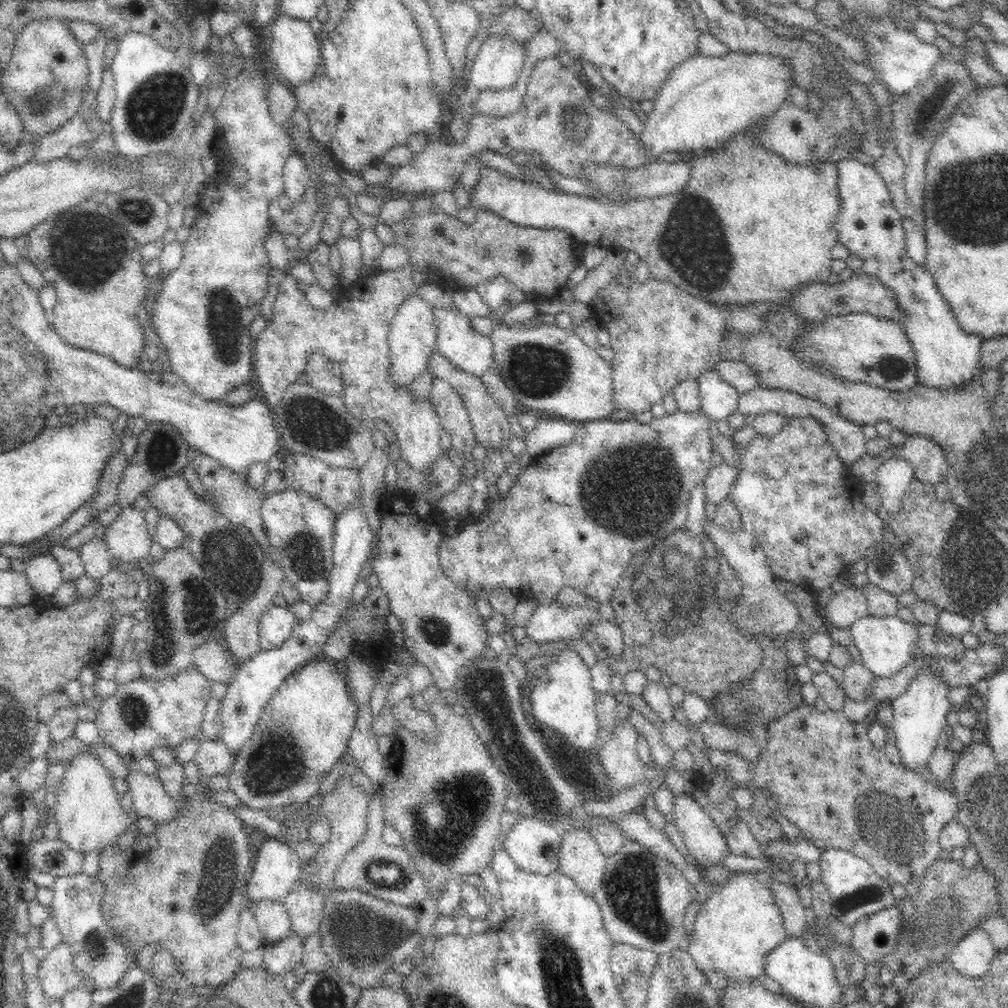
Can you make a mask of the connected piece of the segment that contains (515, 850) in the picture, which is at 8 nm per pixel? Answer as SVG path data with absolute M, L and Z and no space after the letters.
M524 816L506 840L522 873L552 877L559 870L563 837L554 825Z

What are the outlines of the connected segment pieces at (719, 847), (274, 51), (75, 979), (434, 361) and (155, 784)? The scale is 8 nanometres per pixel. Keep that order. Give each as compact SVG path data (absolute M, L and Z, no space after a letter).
M686 794L674 798L673 818L688 856L699 868L718 868L731 854L725 836L708 813Z
M279 14L271 24L272 38L270 42L270 56L274 62L273 70L278 71L278 80L292 88L300 88L302 84L310 82L320 58L320 46L317 35L312 31L309 21L296 20Z
M65 943L58 947L40 961L38 978L47 1000L62 1000L72 990L87 989L96 992L98 985L77 970L73 949Z
M439 352L431 359L428 372L432 372L436 375L436 378L444 380L454 391L458 392L462 403L464 403L464 409L467 411L466 415L470 418L475 439L480 446L489 447L490 445L494 445L501 448L502 443L508 442L508 438L511 435L509 417L492 397L492 394L490 394L486 384L482 380L464 375L462 371L452 367Z
M129 769L125 781L132 796L133 814L140 819L160 824L177 818L178 803L166 794L158 777L147 775L142 769Z

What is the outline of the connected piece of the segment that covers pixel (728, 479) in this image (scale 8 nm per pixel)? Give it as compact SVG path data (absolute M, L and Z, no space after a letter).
M722 462L719 466L713 467L703 483L705 504L720 506L724 500L729 498L734 480L736 480L736 471L732 466Z

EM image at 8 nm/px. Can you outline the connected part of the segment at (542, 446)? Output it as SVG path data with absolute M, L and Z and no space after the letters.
M544 416L532 430L525 431L525 452L528 452L531 458L547 453L555 446L565 445L574 432L576 424L553 416Z

